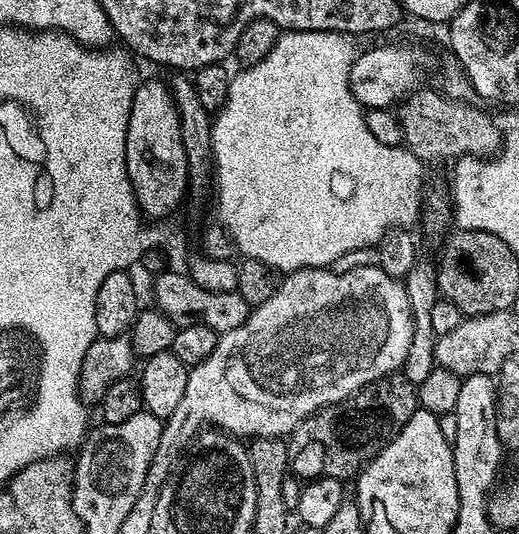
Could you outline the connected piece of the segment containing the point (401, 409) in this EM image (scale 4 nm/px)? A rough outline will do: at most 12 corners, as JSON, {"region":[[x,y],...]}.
{"region":[[404,372],[299,422],[298,479],[356,478],[419,408]]}

